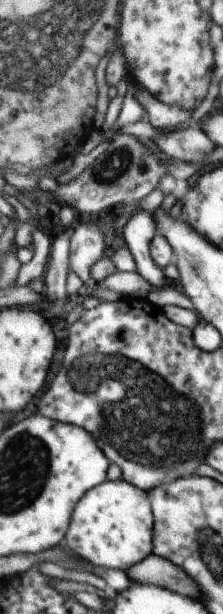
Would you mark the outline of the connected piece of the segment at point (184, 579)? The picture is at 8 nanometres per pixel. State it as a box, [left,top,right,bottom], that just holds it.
[125,553,202,598]

